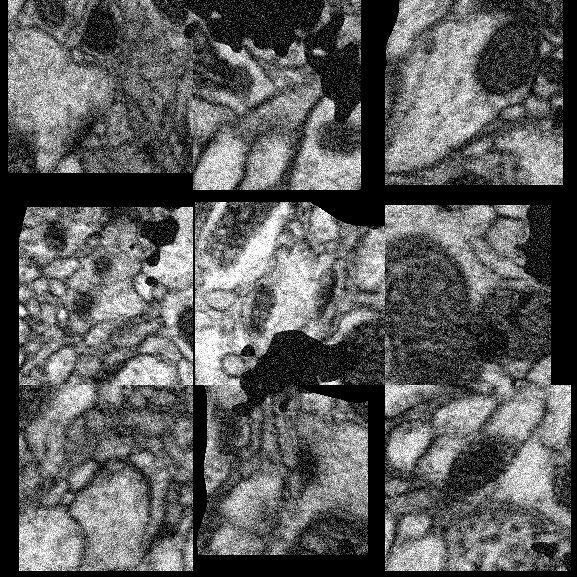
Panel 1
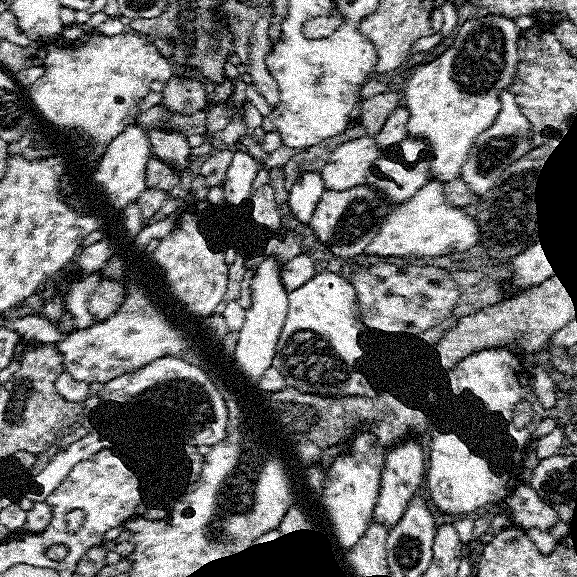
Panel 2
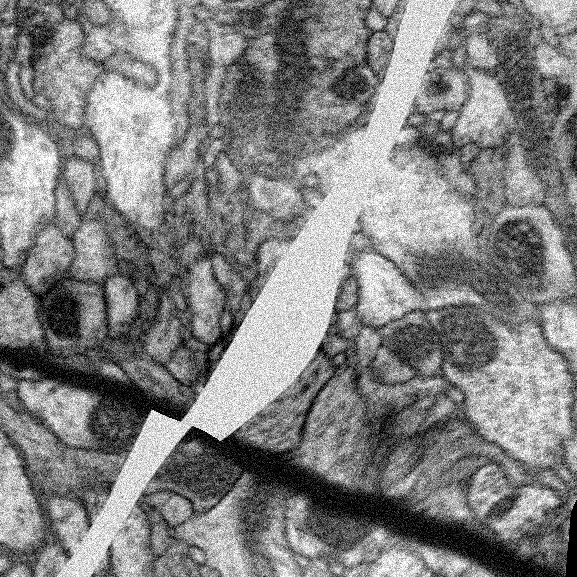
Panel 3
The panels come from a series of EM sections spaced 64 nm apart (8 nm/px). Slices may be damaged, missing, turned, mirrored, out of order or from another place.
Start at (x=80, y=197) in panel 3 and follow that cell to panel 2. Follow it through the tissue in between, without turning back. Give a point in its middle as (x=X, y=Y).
(x=375, y=110)

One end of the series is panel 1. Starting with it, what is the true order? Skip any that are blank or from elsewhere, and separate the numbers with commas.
1, 2, 3

